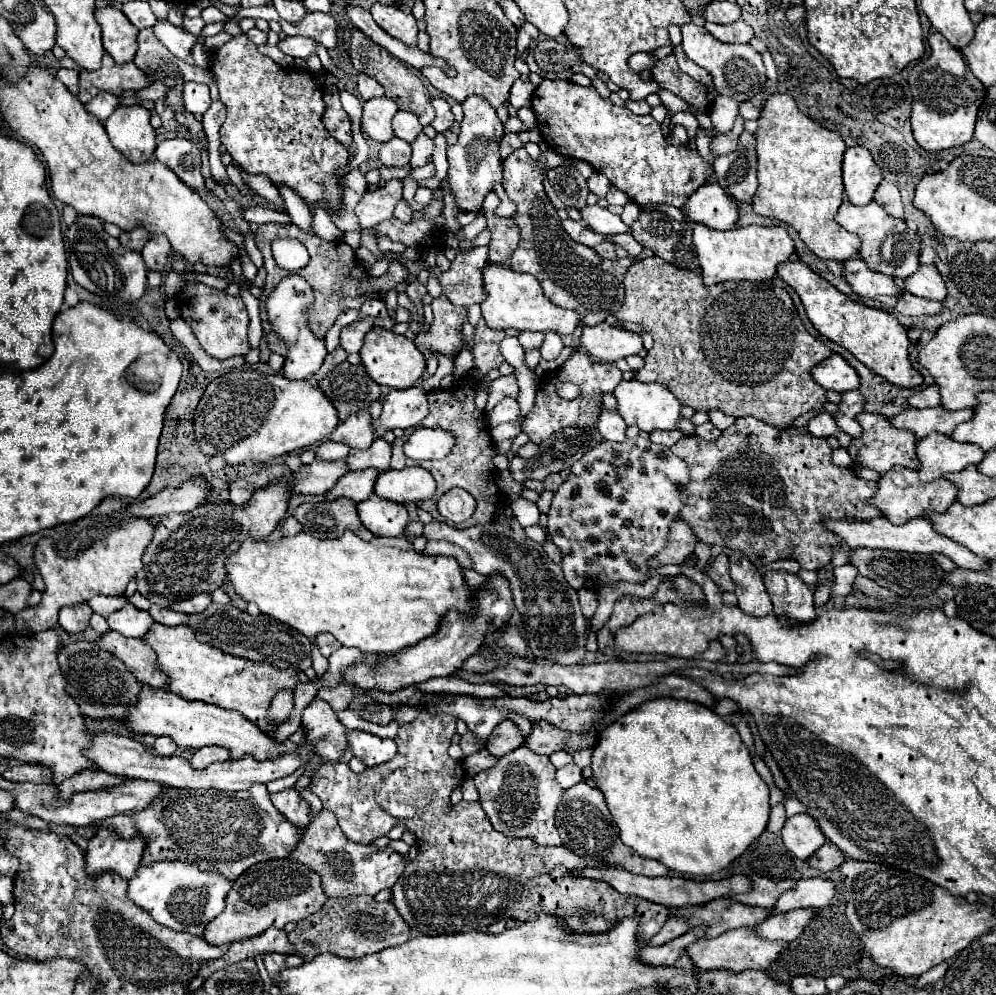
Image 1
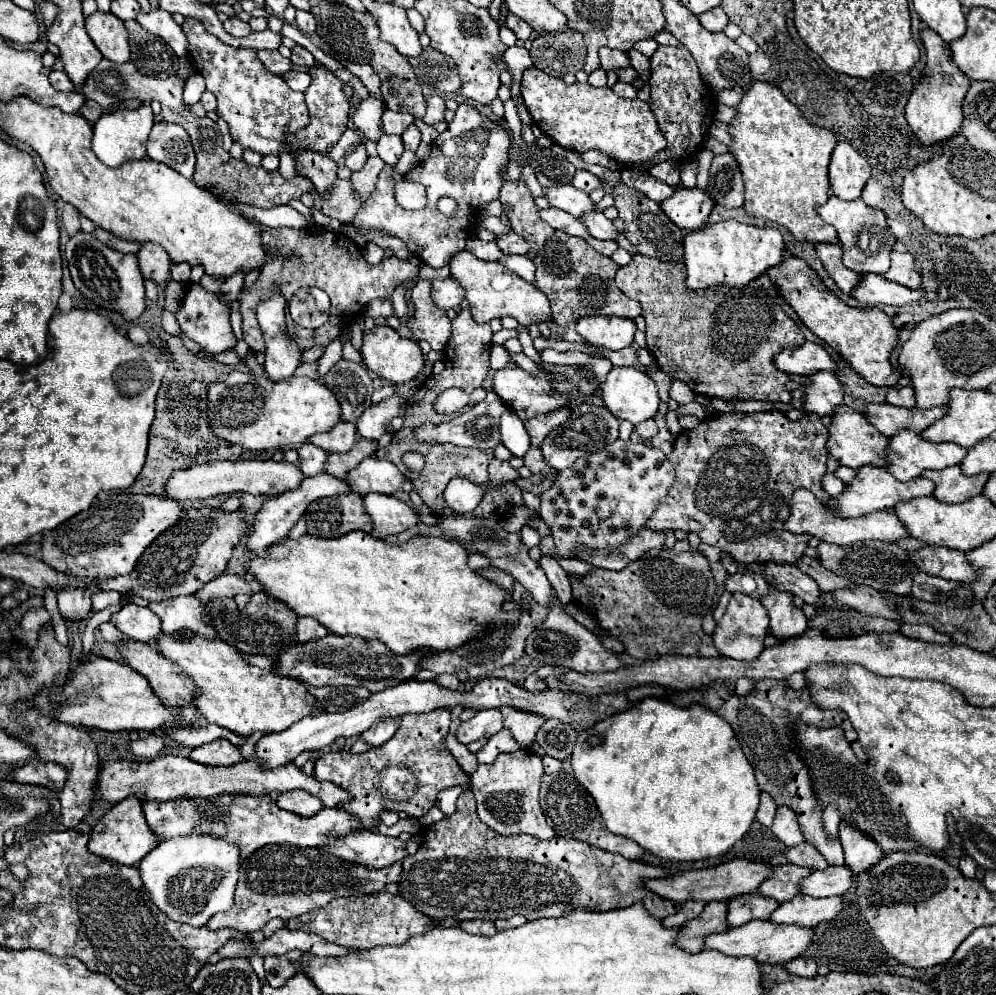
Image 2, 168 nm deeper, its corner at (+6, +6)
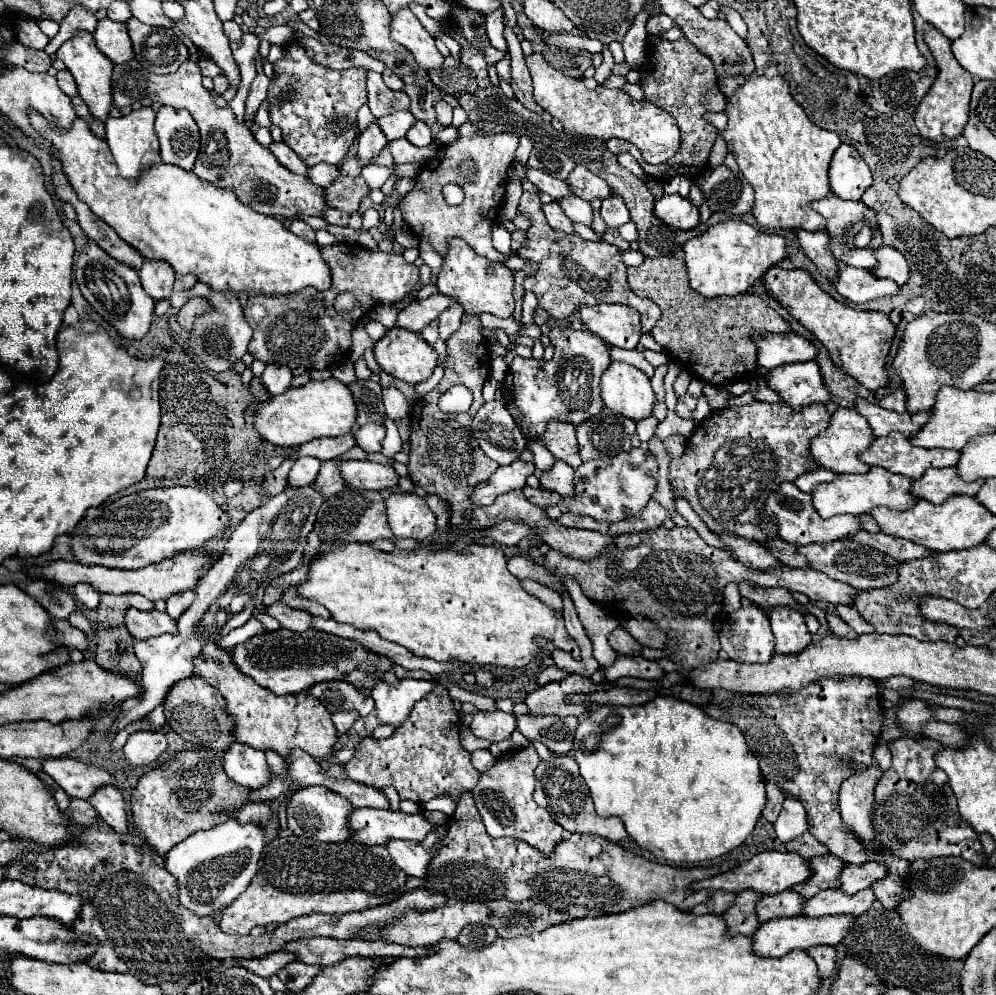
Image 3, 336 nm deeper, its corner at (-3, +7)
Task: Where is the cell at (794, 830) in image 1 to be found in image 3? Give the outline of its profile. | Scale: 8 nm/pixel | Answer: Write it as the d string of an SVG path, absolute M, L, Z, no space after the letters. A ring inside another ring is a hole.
M786 798L782 804L782 812L780 812L778 820L774 822L774 830L782 842L788 842L788 840L804 834L804 830L806 830L804 806L794 798Z

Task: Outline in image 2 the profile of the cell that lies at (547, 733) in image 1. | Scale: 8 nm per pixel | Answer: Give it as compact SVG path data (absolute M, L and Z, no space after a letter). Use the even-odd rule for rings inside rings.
M501 729L501 731L495 733L495 735L487 741L487 745L485 745L483 749L479 749L475 755L477 755L477 761L479 761L479 763L493 763L499 753L503 753L503 751L521 751L521 749L525 749L525 747L519 745L507 729Z

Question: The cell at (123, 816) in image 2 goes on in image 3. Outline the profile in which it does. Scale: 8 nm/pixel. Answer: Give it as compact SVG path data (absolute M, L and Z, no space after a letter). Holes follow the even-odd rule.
M200 746L176 752L172 760L140 776L130 804L134 826L138 832L142 832L150 848L154 848L158 854L166 854L174 844L188 838L196 830L208 830L214 824L226 822L230 816L224 812L236 812L248 802L246 788L230 780L222 764L222 752Z

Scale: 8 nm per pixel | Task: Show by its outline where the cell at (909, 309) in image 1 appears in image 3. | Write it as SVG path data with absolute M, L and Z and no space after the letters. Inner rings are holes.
M838 264L838 276L836 280L830 280L830 282L834 284L838 294L842 294L844 298L856 304L882 298L882 296L894 296L900 290L898 284L894 284L892 280L876 278L872 276L870 270L852 268L846 264Z

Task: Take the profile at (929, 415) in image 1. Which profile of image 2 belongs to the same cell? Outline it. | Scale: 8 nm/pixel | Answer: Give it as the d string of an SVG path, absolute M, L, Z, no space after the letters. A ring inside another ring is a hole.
M883 403L883 405L867 405L865 415L883 435L893 437L901 429L913 429L917 433L925 431L929 425L933 425L943 415L947 415L947 407L905 409L905 407Z

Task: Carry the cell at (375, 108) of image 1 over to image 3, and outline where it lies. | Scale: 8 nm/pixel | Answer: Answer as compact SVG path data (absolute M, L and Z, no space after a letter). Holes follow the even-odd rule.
M376 122L370 124L368 130L358 136L358 154L356 154L358 164L360 164L360 166L366 166L366 164L374 162L374 160L378 158L380 150L382 150L386 144L388 144L388 140L386 140L384 134L380 132L378 124L376 124Z

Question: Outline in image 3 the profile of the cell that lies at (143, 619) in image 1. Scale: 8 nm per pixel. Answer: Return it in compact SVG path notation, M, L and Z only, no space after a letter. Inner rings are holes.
M130 608L126 612L126 626L130 630L130 634L136 640L148 640L154 636L162 636L162 634L176 634L176 620L170 618L166 612L158 612L158 610L150 610L150 612L142 612L136 608Z

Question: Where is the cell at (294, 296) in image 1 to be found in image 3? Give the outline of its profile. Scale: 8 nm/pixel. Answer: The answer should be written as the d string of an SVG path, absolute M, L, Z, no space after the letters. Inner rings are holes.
M268 364L260 376L260 384L266 388L266 392L270 396L286 392L290 388L290 382L292 382L290 368L284 368L278 364Z

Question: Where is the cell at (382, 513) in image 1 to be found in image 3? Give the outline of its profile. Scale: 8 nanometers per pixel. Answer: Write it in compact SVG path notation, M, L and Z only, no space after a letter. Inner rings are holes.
M396 492L386 500L390 528L400 538L426 540L436 532L436 516L426 500L414 492Z

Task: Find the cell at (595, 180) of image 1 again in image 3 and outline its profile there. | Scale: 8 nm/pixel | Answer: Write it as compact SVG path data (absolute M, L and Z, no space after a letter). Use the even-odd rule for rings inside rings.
M576 166L574 172L566 178L566 184L572 188L576 196L580 196L586 202L592 202L594 198L604 200L610 196L608 184L596 174L592 174L590 170L586 170L584 166Z

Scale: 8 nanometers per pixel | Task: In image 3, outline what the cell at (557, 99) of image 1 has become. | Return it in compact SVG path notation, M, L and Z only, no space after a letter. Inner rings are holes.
M534 50L534 54L526 56L526 66L534 80L536 102L564 124L564 132L594 136L600 140L610 140L610 138L628 140L634 146L638 146L642 158L648 164L666 162L678 152L680 132L676 120L662 108L654 106L652 102L644 102L644 100L638 102L632 100L622 90L608 90L604 86L598 86L596 90L588 90L580 78L570 78L560 70L552 68L544 60L540 50Z

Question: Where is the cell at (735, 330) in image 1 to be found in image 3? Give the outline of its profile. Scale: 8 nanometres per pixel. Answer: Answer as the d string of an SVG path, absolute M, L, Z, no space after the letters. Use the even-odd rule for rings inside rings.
M646 258L640 266L628 268L626 274L632 292L650 298L662 310L658 324L652 328L654 340L672 360L678 360L694 376L704 378L704 382L712 386L722 386L732 380L750 380L756 376L756 346L748 336L790 330L788 322L752 292L734 298L704 300L704 296L688 288L688 274L680 258Z

